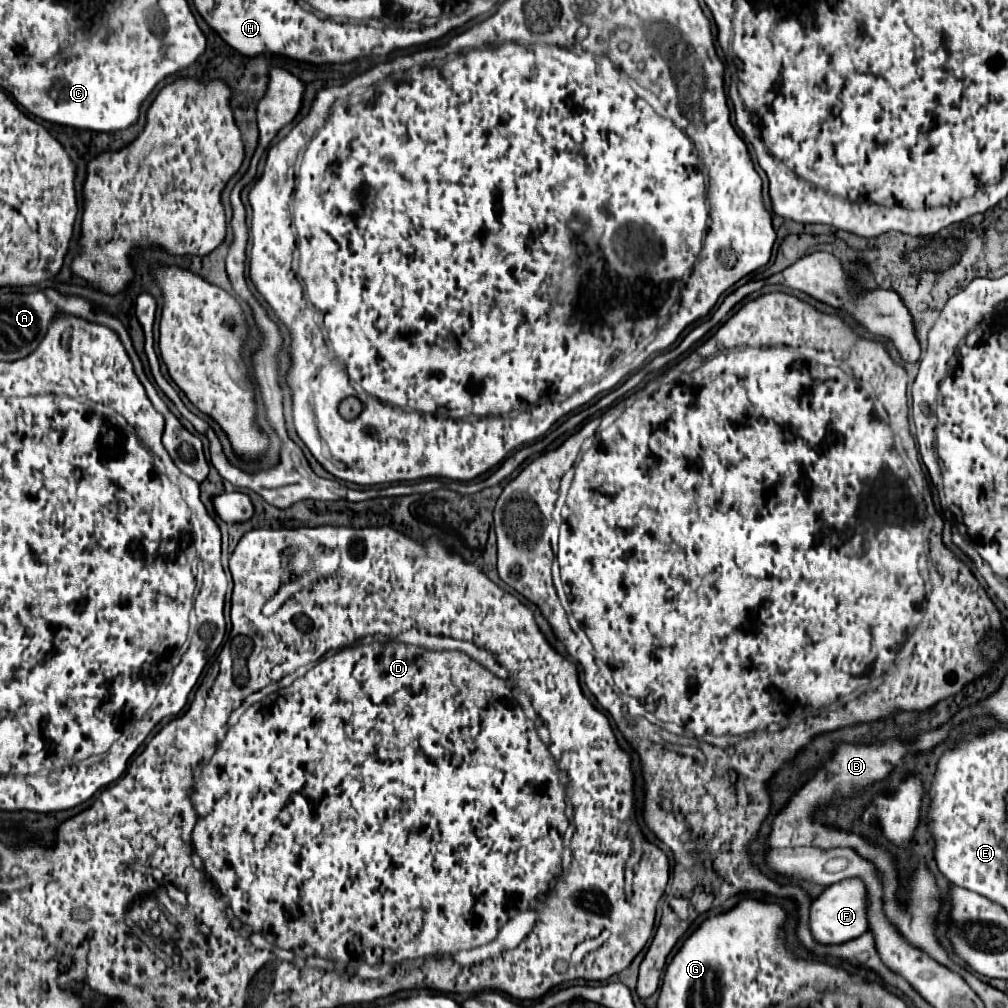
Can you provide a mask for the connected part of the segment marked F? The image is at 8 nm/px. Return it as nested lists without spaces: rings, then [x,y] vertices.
[[[849,878],[825,888],[811,904],[811,932],[813,938],[823,944],[841,944],[867,932],[867,888],[863,880]]]

